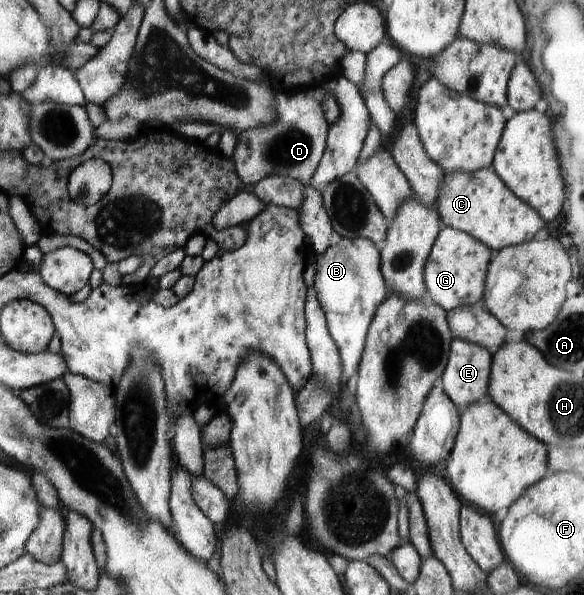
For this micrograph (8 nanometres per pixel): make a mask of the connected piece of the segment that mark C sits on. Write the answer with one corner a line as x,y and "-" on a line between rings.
493,166
478,169
474,173
464,171
444,173
436,209
442,226
466,232
482,241
491,250
497,251
520,245
525,241
532,241
534,235
548,225
532,206
524,203
516,197
515,193
512,193
511,189
508,189

